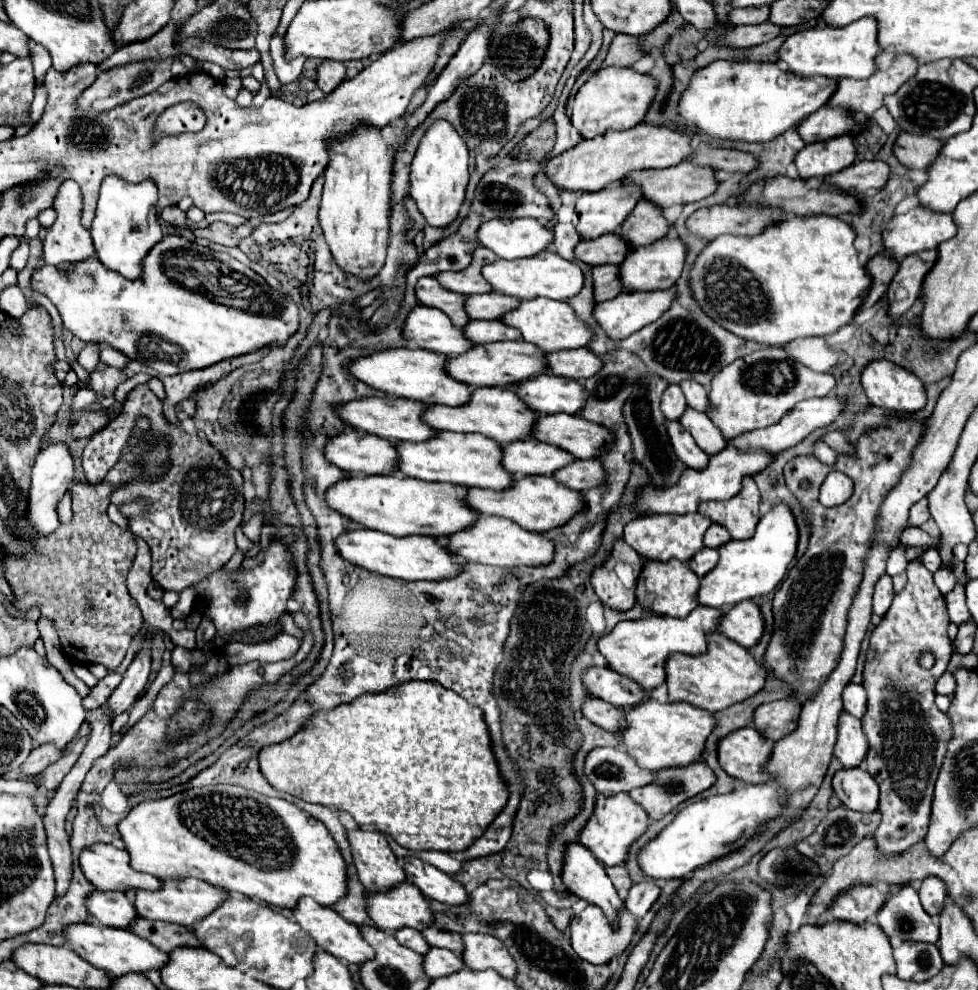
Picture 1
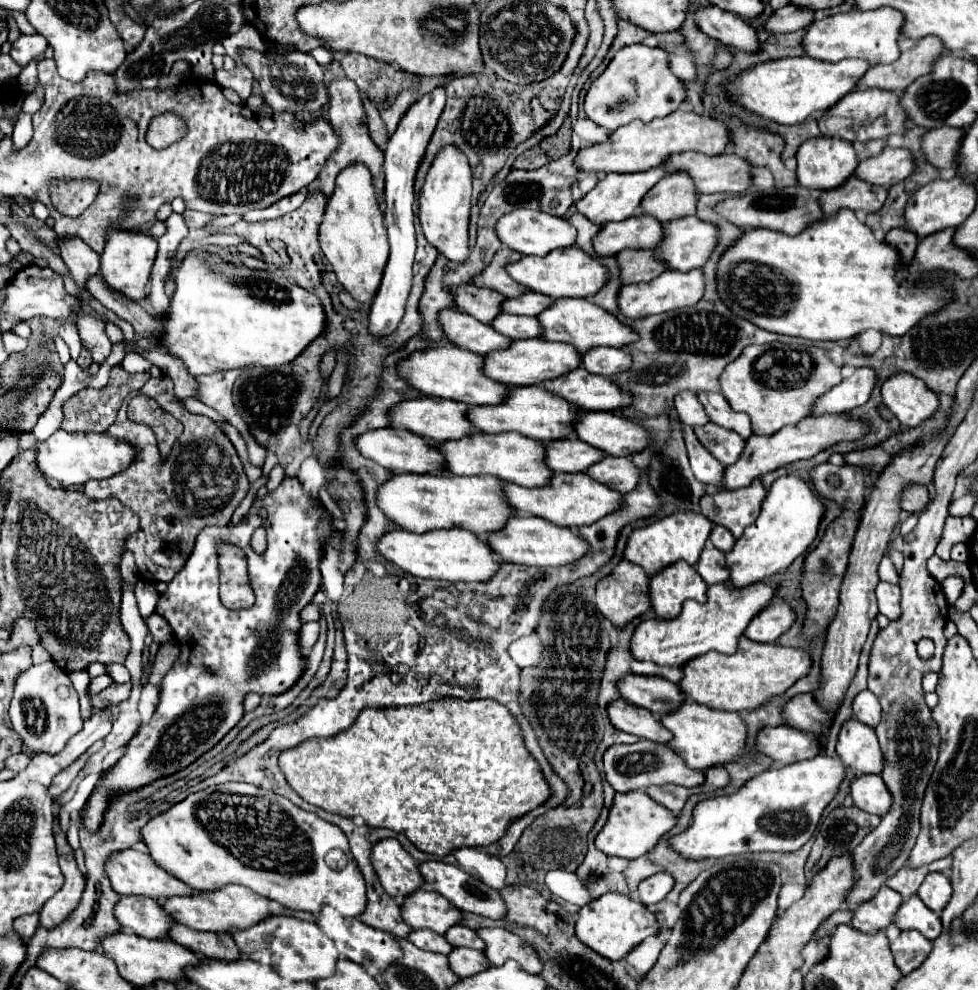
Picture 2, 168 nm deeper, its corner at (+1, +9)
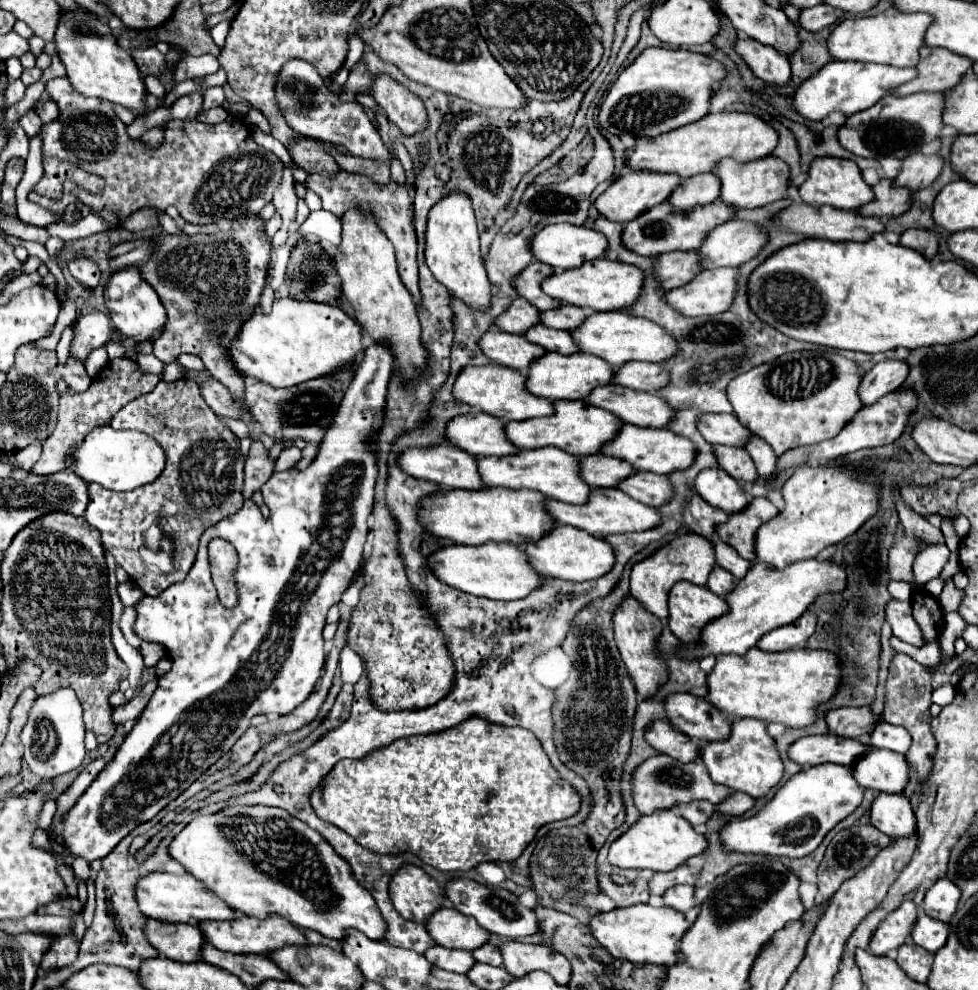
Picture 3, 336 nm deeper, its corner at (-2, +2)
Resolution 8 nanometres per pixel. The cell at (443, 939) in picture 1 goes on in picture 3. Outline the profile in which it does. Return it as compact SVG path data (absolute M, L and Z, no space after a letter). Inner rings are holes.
M484 944L482 948L474 950L472 954L474 954L474 958L476 958L478 962L490 964L490 966L502 966L502 954L500 954L500 950L498 950L496 946L492 946L492 944Z

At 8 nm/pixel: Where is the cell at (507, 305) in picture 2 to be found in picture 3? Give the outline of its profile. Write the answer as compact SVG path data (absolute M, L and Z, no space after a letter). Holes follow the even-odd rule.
M560 306L556 310L542 312L542 324L548 328L558 328L558 330L576 330L584 320L588 312L584 308L576 306Z

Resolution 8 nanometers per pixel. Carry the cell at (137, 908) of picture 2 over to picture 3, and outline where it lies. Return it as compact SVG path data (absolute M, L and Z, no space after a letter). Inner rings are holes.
M148 920L148 940L166 958L174 962L198 962L206 938L198 926L168 926L166 922Z

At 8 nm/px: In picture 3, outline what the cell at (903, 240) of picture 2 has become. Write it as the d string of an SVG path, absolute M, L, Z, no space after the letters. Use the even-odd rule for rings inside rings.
M910 228L900 236L900 244L922 252L926 258L934 258L938 254L938 234L934 230Z

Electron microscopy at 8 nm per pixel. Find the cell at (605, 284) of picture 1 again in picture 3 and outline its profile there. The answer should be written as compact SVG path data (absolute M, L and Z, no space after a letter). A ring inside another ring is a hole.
M672 252L656 258L656 278L664 290L674 290L692 282L704 268L698 252Z

